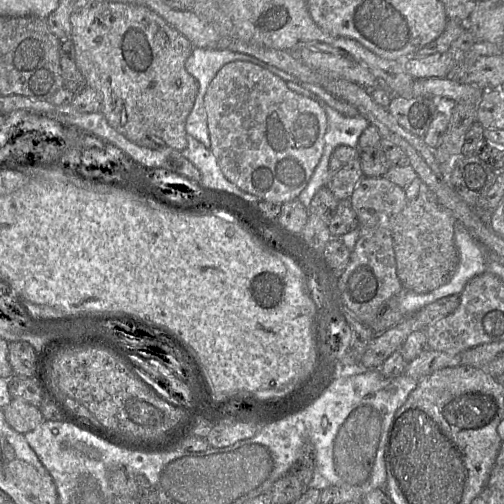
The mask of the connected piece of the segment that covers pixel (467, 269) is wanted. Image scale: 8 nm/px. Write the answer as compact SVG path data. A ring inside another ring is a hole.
M460 223L455 224L455 245L459 252L459 267L451 281L429 293L417 294L412 291L403 291L400 298L410 298L413 304L413 314L424 308L423 304L442 299L451 295L460 295L466 284L474 277L487 271L487 259L484 248Z

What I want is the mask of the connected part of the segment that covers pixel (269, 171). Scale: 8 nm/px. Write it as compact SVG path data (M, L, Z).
M237 60L224 65L210 82L204 97L204 107L210 150L231 183L267 202L284 204L298 198L311 179L325 145L327 116L317 102L290 90L285 80L269 70Z

